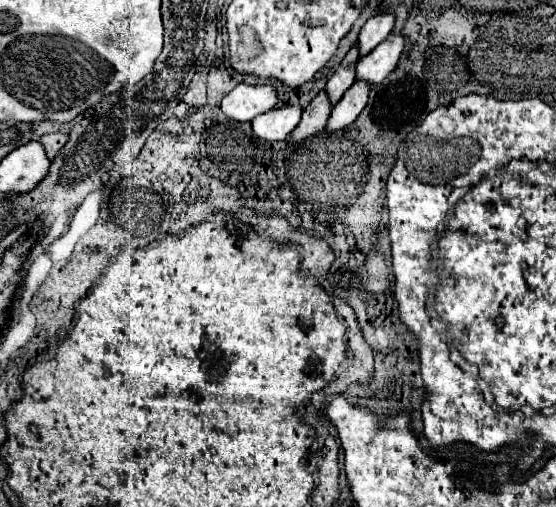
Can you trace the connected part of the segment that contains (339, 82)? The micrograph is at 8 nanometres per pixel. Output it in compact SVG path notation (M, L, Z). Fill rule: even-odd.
M355 44L347 52L347 56L343 58L343 62L339 64L339 68L335 70L335 74L331 76L331 80L325 86L331 104L337 104L343 98L343 94L349 90L349 86L355 82L355 66L357 66L357 60L359 60L359 50L357 48L359 46Z

